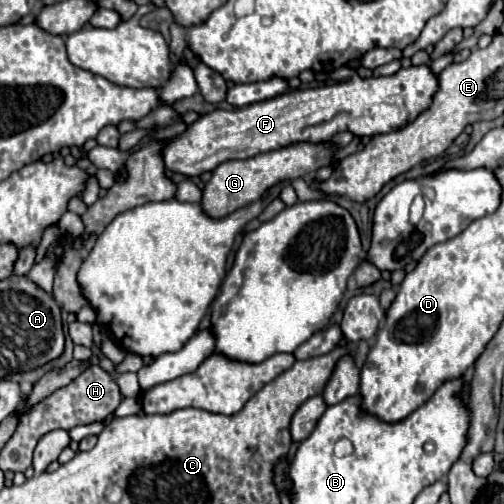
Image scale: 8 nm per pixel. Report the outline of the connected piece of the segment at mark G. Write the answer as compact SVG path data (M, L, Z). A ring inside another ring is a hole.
M296 143L290 147L282 147L276 151L260 153L250 159L238 159L238 161L226 161L218 165L212 171L212 179L206 183L202 191L202 209L208 217L212 219L224 219L230 213L234 213L240 207L250 205L256 201L266 189L276 185L282 179L296 179L302 175L308 175L316 171L322 165L328 165L332 161L332 149L328 143L318 143L318 145L308 145L308 143Z

